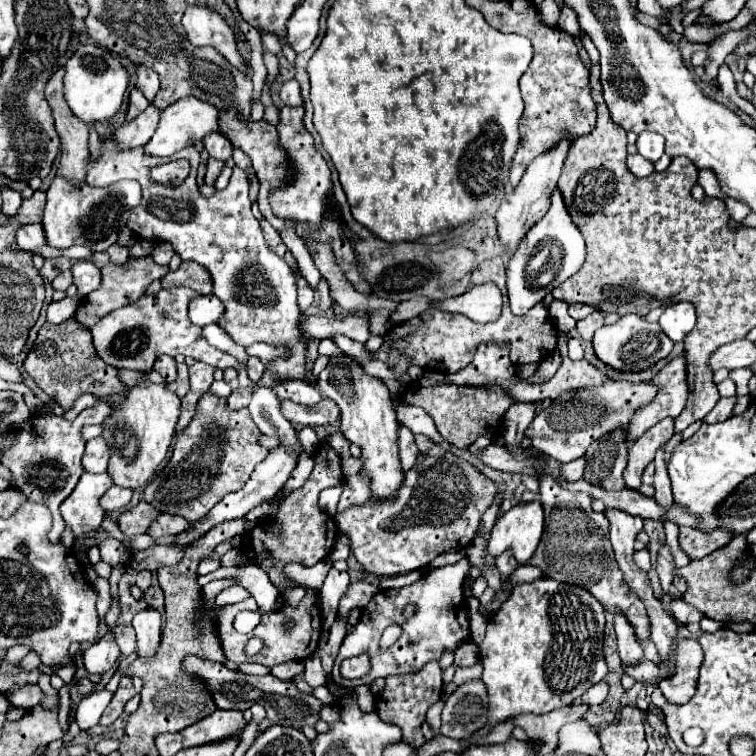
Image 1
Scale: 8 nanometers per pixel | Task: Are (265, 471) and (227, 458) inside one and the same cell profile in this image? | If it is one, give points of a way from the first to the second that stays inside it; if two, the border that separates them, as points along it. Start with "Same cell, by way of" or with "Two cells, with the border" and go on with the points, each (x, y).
Two cells, with the border (222, 498), (225, 498), (226, 494), (237, 492), (240, 488), (243, 488), (244, 484), (254, 473), (256, 466), (271, 454), (271, 449)

